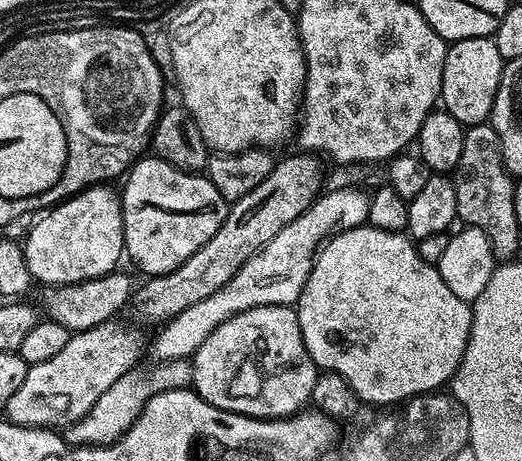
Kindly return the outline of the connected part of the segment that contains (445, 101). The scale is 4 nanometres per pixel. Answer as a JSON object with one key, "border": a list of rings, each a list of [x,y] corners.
{"border":[[[493,37],[460,39],[453,42],[447,48],[442,67],[441,108],[464,127],[487,124],[492,103],[496,99],[496,87],[500,85],[503,64]]]}

